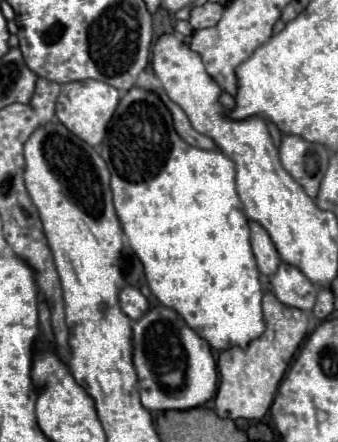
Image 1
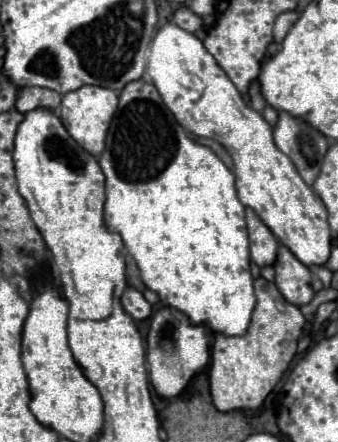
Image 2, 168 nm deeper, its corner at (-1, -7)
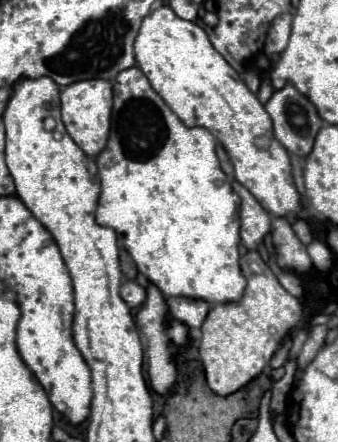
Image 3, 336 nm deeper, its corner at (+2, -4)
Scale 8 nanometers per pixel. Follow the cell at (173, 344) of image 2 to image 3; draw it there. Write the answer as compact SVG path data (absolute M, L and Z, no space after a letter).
M170 296L170 314L176 320L182 320L190 332L196 332L202 322L206 320L212 304L206 300L196 300L196 298L186 298L186 296Z

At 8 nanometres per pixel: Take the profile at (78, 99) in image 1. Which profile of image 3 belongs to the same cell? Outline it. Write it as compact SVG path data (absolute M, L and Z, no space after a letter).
M104 78L74 82L62 90L60 100L62 100L62 122L66 126L66 132L88 156L98 156L104 150L110 132L112 82Z

